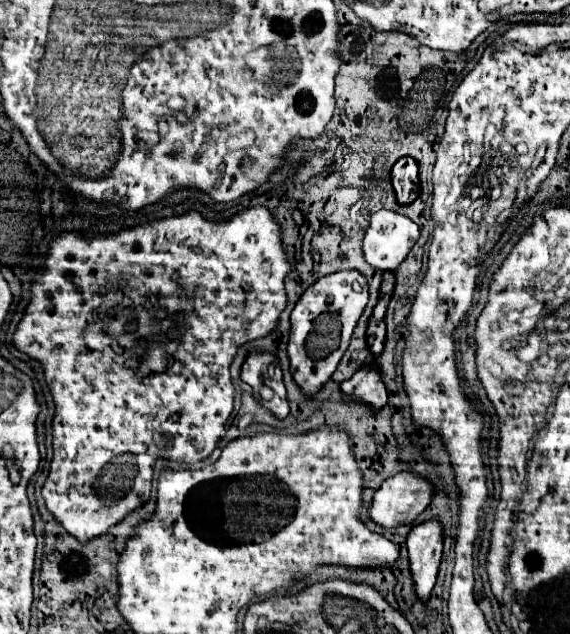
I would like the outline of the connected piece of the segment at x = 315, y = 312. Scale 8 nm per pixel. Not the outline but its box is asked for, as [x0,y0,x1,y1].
[289,270,369,396]

